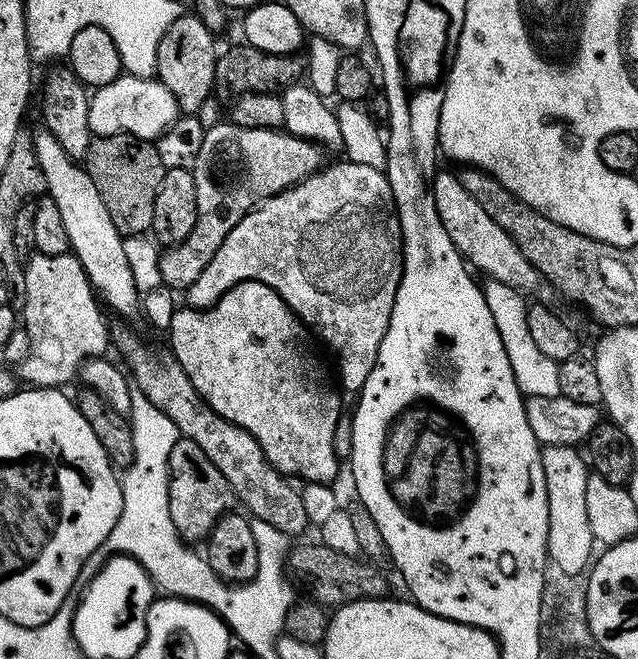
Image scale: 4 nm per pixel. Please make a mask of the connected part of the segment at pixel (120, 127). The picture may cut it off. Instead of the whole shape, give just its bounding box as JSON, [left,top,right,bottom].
[90,75,178,141]

